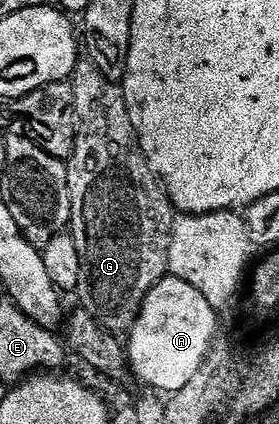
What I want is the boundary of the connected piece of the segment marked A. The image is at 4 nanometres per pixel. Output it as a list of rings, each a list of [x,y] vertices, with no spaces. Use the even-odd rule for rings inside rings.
[[[166,276],[146,296],[140,316],[127,335],[131,373],[135,377],[137,374],[146,385],[165,390],[168,396],[186,388],[208,354],[215,326],[216,316],[211,305],[206,304],[206,296],[202,296],[194,284]]]

